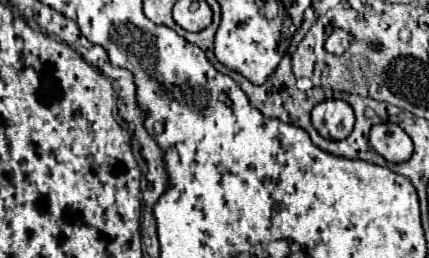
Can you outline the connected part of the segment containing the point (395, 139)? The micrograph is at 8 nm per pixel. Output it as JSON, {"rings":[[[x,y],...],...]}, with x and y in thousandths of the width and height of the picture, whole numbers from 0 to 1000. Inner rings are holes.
{"rings":[[[911,473],[865,496],[865,566],[902,628],[949,628],[963,597],[963,550],[949,512]]]}

